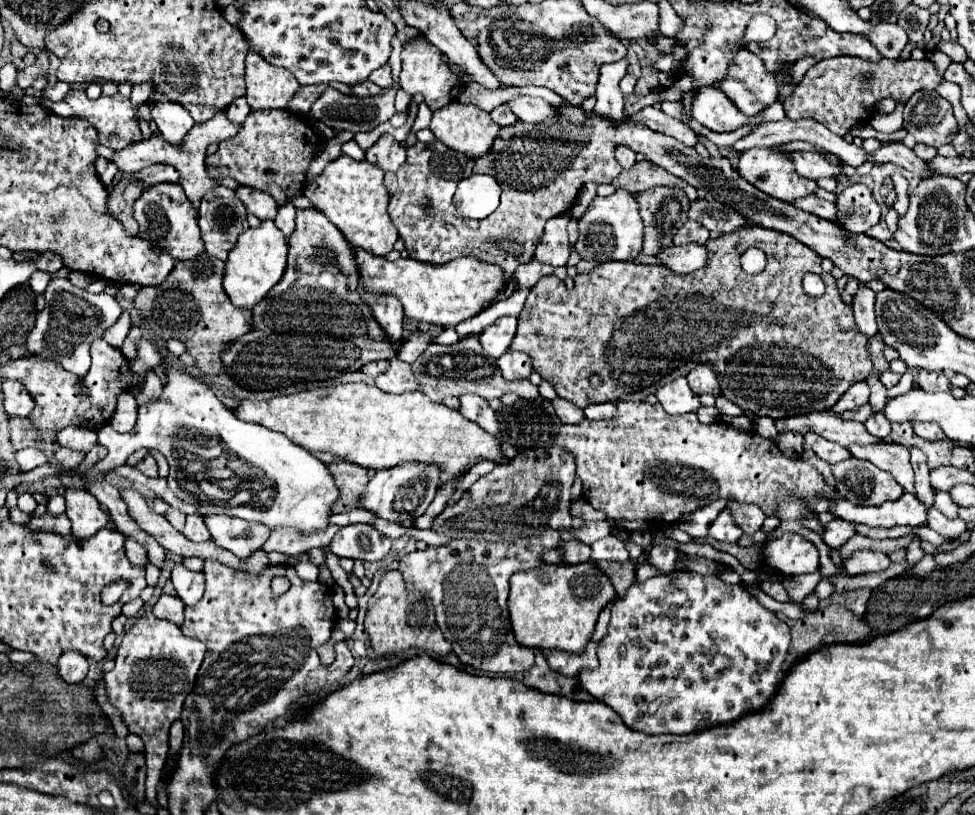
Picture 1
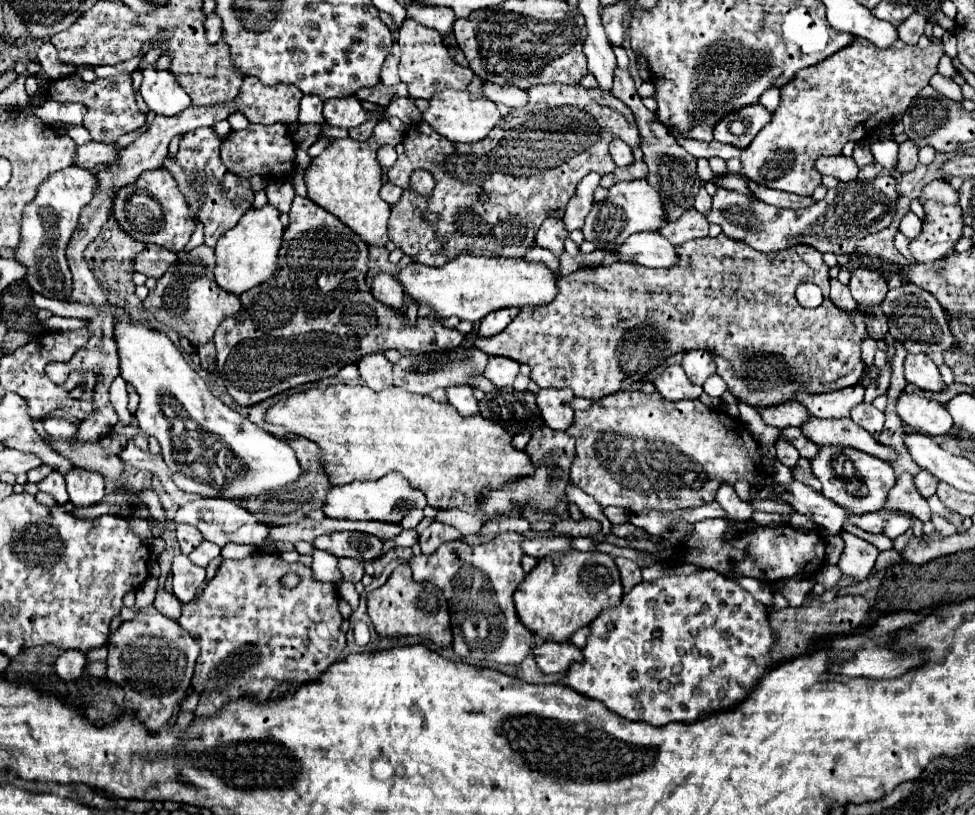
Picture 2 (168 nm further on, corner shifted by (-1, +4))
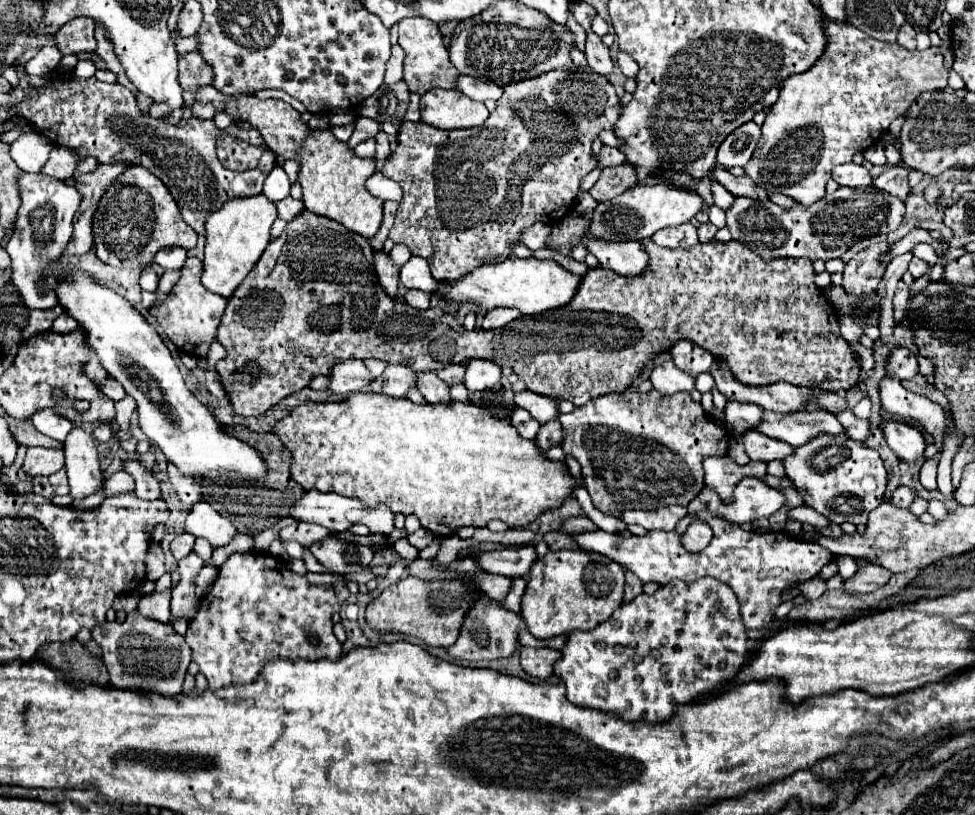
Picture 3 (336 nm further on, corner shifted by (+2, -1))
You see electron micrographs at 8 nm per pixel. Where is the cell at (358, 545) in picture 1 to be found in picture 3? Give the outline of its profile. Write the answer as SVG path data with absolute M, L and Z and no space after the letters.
M333 535L317 541L309 551L329 573L355 573L367 569L375 555L361 543L337 539Z

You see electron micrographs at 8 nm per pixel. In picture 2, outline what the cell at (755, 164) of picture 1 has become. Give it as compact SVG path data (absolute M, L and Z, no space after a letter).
M854 38L854 42L848 48L836 52L836 56L830 56L828 60L822 60L812 68L796 72L796 76L782 86L780 104L774 110L768 126L764 126L762 132L752 140L752 144L742 152L742 174L768 188L792 192L798 196L812 196L814 190L822 184L822 174L816 172L814 166L816 158L828 152L830 156L838 156L842 154L846 142L866 140L880 128L880 124L890 120L898 122L910 106L912 98L924 86L928 86L930 78L938 72L936 68L942 54L944 50L938 42L930 42L930 46L918 48L896 40L892 48L876 48L864 38Z

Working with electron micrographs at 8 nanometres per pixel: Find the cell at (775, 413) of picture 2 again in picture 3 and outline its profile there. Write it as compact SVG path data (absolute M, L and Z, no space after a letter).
M729 401L725 407L725 423L735 433L745 433L757 429L763 421L763 407Z

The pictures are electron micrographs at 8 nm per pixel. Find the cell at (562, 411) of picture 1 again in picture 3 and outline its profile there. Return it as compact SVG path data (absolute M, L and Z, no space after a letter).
M521 391L515 395L515 403L521 409L527 409L531 413L533 419L537 419L541 425L545 425L547 421L559 417L559 403L555 397L545 397L545 395L537 395L533 391Z

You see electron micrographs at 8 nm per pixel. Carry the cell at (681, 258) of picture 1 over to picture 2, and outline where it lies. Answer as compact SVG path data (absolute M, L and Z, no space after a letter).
M658 232L634 234L624 244L620 244L620 248L610 248L608 252L610 256L604 258L604 264L630 262L646 268L670 268L678 262L674 246Z

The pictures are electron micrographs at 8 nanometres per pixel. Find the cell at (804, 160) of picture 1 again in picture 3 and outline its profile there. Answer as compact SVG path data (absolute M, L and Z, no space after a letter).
M843 163L833 167L833 179L845 187L867 187L873 183L869 171L863 165Z

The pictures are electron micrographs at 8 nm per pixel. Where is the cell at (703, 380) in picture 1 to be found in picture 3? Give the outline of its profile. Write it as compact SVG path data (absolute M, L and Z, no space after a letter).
M679 341L677 345L673 345L671 355L673 355L675 365L691 377L697 377L699 373L709 371L715 361L709 351L701 349L699 345L691 345L687 341Z

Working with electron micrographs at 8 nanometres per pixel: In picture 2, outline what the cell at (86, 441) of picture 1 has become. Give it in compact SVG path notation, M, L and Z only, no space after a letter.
M48 416L42 420L42 424L50 436L56 436L56 438L74 438L76 436L76 426L66 418Z

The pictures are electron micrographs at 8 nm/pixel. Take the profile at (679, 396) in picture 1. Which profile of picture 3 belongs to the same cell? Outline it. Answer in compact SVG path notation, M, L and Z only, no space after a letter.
M673 361L659 363L651 373L651 383L661 395L673 395L673 393L691 393L695 389L695 379L685 375Z

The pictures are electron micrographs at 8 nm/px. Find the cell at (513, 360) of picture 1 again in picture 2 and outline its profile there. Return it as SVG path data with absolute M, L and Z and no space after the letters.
M490 356L488 364L484 368L484 376L494 386L512 386L518 372L520 372L518 362L508 360L508 358L500 358L500 356Z

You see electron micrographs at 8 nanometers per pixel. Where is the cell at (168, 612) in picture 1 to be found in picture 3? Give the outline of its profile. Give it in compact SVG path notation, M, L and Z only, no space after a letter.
M155 591L151 595L143 595L137 611L141 611L149 619L157 619L161 623L169 623L171 619L171 591Z

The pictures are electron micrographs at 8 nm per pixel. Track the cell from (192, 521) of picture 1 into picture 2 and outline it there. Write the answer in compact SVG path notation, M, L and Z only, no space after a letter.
M178 524L176 526L176 538L178 538L182 554L190 554L204 540L200 536L200 532L196 532L196 528L192 528L188 524Z

